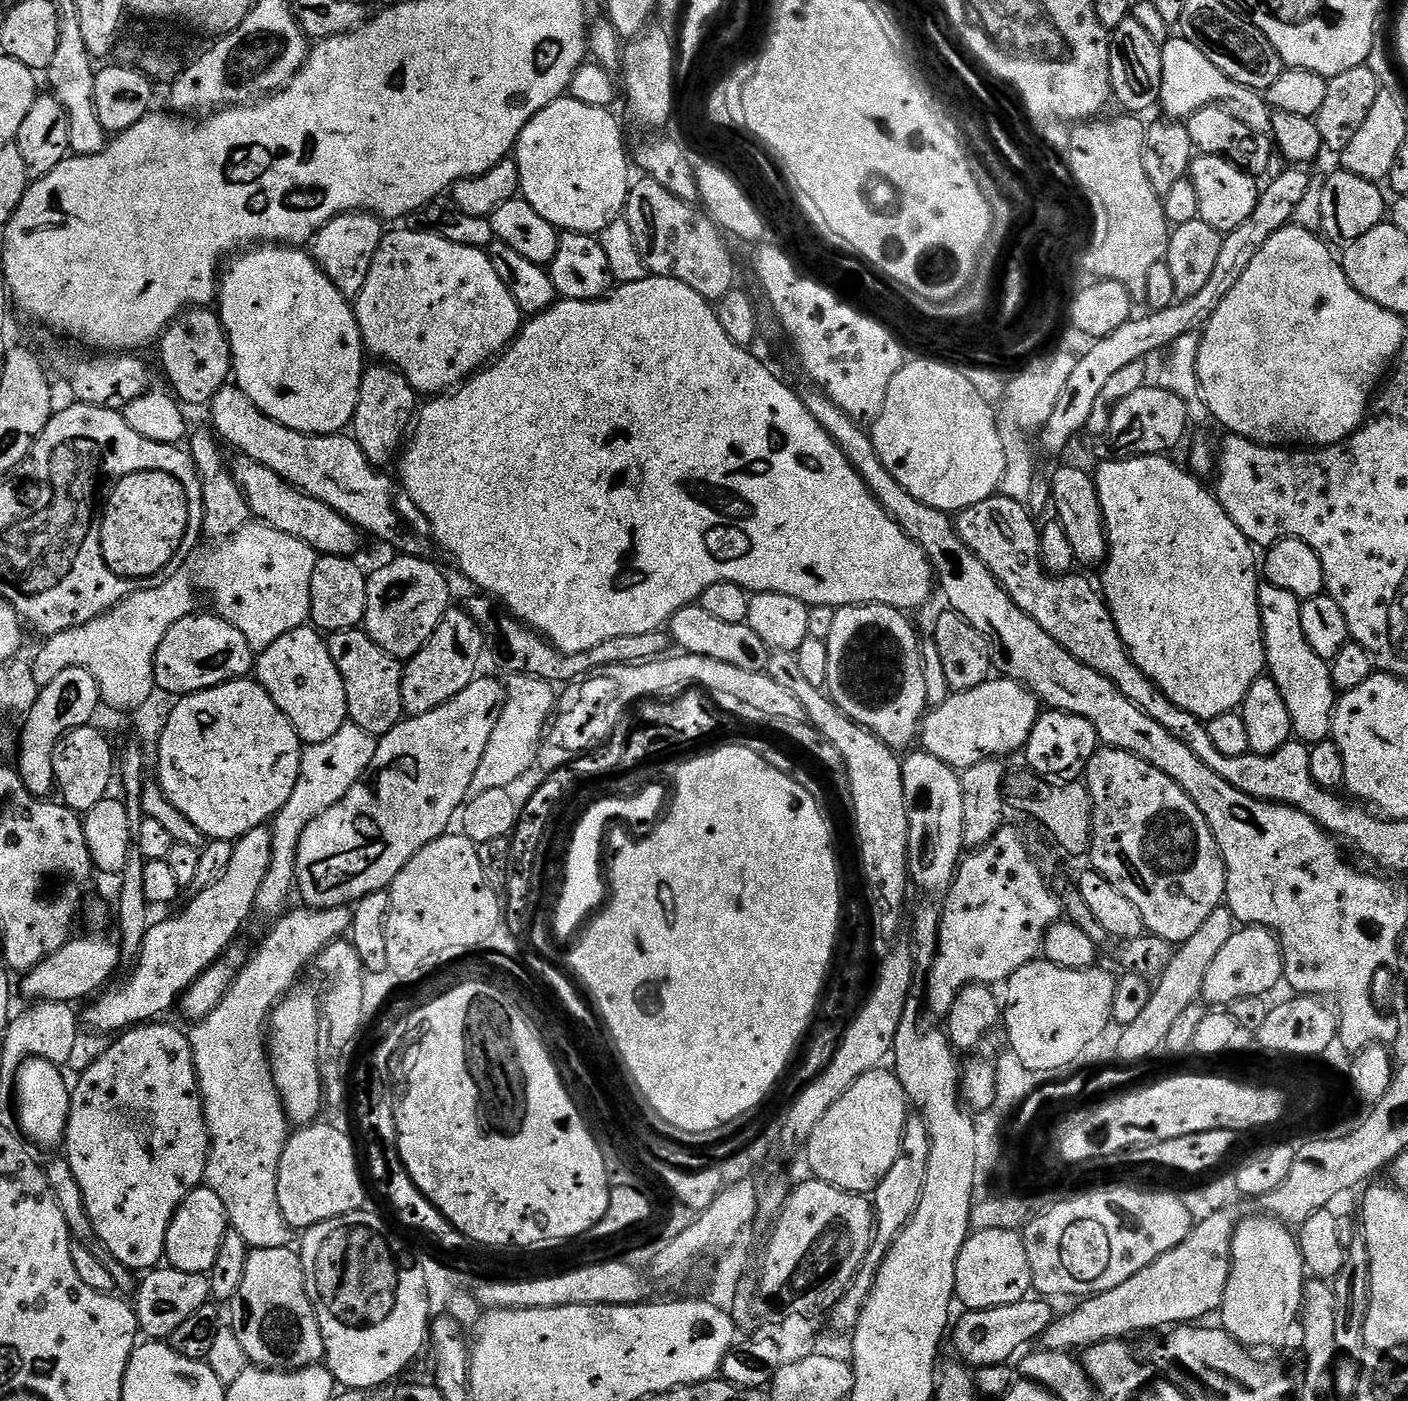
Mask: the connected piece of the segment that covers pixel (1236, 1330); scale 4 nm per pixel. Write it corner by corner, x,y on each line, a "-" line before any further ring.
1267,1215
1241,1219
1232,1234
1232,1254
1230,1257
1230,1275
1224,1287
1224,1297
1218,1309
1219,1323
1240,1344
1246,1344
1253,1350
1272,1350
1288,1336
1292,1323
1297,1323
1306,1300
1306,1269
1300,1253
1300,1245
1293,1229
1289,1225

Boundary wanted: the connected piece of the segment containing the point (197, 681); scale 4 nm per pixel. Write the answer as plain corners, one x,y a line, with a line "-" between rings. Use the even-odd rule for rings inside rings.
193,614
182,618
182,622
174,622
174,626
166,630
166,638
162,638
162,646
158,646
156,651
156,687
161,693
169,692
172,698
210,690
231,680
242,680
253,671
254,653
245,636
218,615
200,615

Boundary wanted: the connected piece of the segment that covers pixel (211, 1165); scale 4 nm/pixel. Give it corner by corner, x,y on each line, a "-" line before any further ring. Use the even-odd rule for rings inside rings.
349,905
332,908
299,907
296,910
295,908
289,909
288,912
284,913
279,920
271,925
272,930
259,944
256,952
253,955
251,953
243,967
237,971
236,979
229,986
228,993
222,998
222,1002
218,1002
218,1006
214,1006
214,1010
210,1010
210,1014
205,1020
195,1021
191,1025
192,1032
189,1031
187,1033
188,1041
192,1047
192,1057
196,1067
196,1081
200,1087
200,1097
204,1099
204,1122
208,1127
208,1161
206,1162
204,1184
210,1190
214,1190
214,1194
218,1194
218,1198
222,1198
222,1206
226,1206
229,1225
235,1232
242,1234
242,1238
247,1242
249,1249
287,1248
294,1240
294,1229
286,1222
286,1218
282,1218
282,1206
278,1206
278,1162
282,1162
282,1150
286,1146
290,1135
290,1121
284,1112
284,1107
280,1101
280,1091
276,1089
276,1083
272,1077
272,1062
268,1055
268,1042
266,1039
268,1035
268,1017
272,1015
273,1008
292,991
294,985
299,981
296,979
299,978
300,972
305,966
308,965
309,967
326,946
345,937
351,931
352,926
352,908

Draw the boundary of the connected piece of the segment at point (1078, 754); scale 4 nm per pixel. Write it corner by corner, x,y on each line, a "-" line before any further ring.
1059,710
1041,711
1032,728
1023,755
1028,755
1027,767
1038,776
1059,778
1064,782
1076,782
1085,775
1090,758
1096,752
1098,741
1096,731
1086,718
1078,718
1069,712

